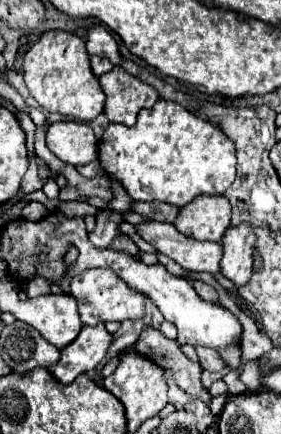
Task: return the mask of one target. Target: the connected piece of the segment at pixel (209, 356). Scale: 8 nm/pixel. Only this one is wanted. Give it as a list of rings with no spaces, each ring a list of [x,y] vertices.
[[[196,347],[198,351],[198,359],[200,359],[200,365],[206,369],[206,371],[220,371],[224,367],[224,361],[220,359],[218,353],[214,353],[212,349],[206,349],[206,347]]]

